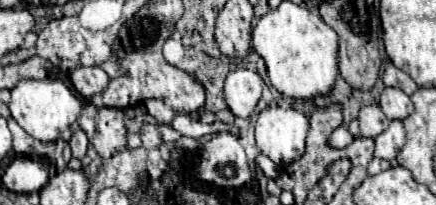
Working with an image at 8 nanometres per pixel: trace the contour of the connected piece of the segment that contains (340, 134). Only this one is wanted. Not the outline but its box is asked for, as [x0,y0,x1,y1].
[329,125,353,149]

